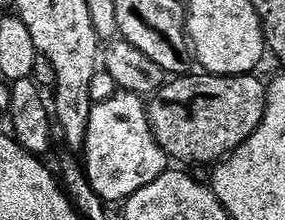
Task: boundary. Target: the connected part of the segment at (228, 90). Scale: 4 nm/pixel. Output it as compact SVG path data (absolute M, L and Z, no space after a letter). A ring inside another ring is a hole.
M191 72L185 76L175 77L173 80L167 81L166 85L153 95L148 102L148 113L150 116L150 127L156 136L156 140L160 144L160 148L164 148L167 159L176 161L178 164L186 164L182 162L210 162L209 164L217 164L222 161L226 155L231 154L232 151L240 144L244 144L244 140L248 140L248 136L252 132L256 132L256 128L264 120L264 112L266 111L266 92L268 89L267 83L261 82L258 79L257 73L253 74L208 74L205 72Z

